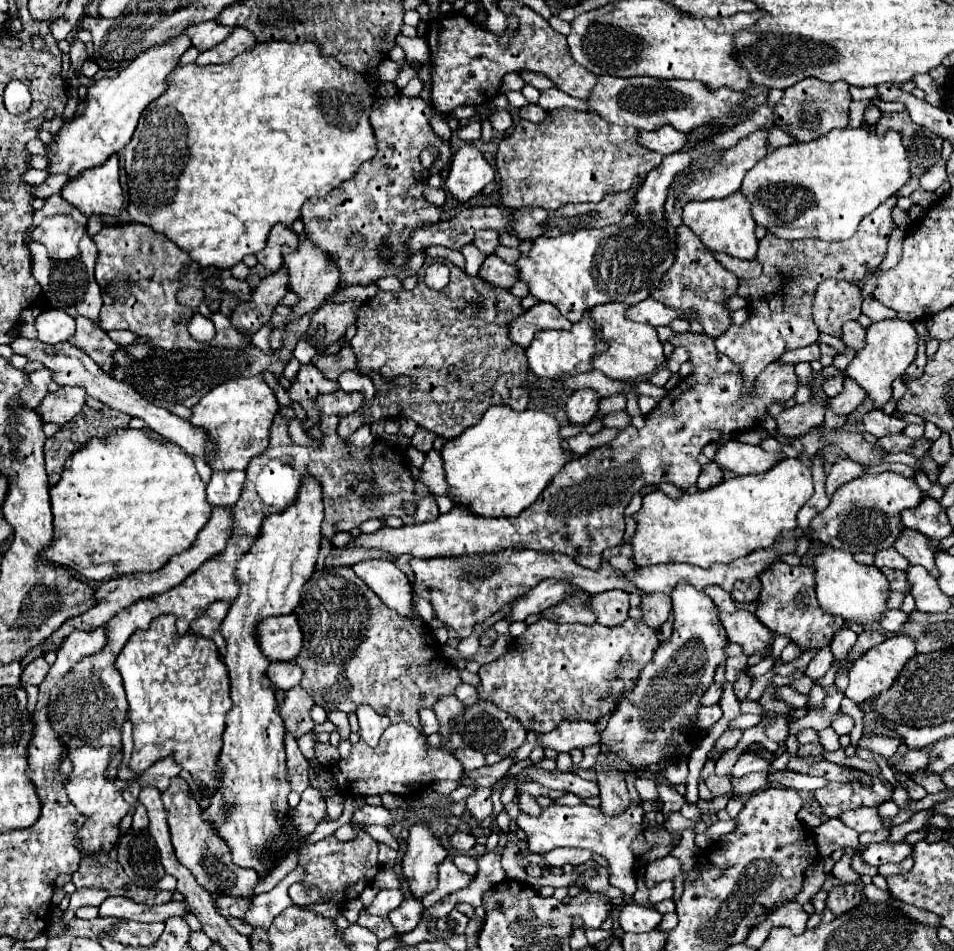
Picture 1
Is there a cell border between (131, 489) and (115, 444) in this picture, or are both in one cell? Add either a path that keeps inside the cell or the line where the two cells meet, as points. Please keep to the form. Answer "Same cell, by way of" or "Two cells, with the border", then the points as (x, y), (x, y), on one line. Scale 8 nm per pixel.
Same cell, by way of (117, 467)

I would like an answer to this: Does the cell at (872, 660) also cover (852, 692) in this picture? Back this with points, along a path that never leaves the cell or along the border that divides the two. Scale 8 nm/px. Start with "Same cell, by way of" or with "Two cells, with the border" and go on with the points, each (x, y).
Same cell, by way of (865, 683)

